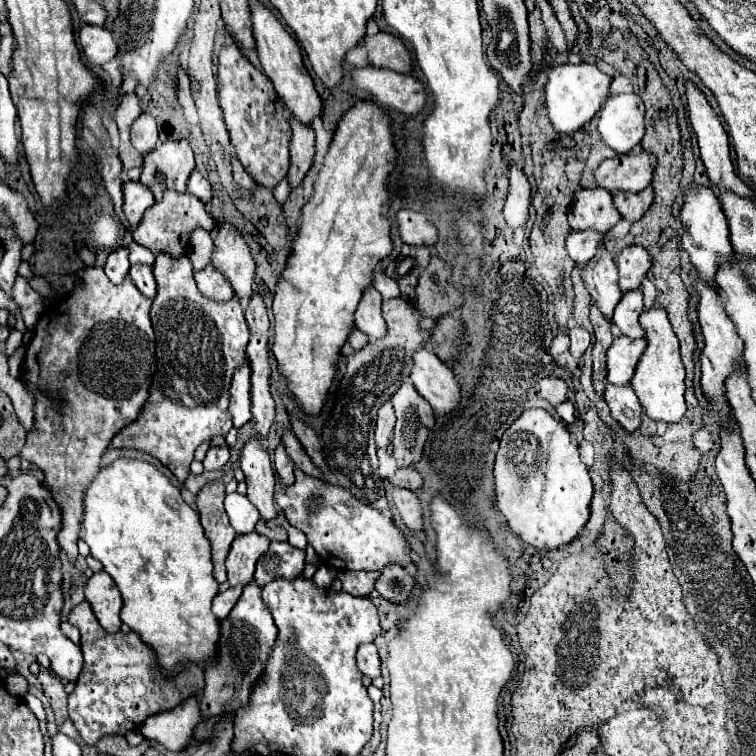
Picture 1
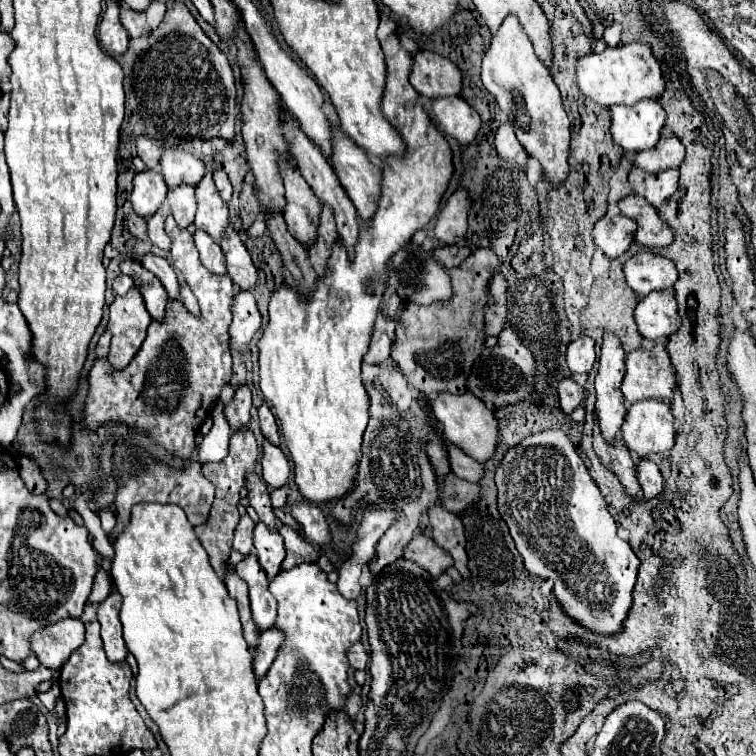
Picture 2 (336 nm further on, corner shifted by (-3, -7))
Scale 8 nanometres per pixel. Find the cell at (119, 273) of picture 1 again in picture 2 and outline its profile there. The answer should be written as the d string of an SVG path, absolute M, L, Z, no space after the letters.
M120 274L116 280L114 280L114 294L118 294L118 296L122 296L122 294L126 294L132 286L134 286L134 280L130 278L130 276L126 276L126 274Z

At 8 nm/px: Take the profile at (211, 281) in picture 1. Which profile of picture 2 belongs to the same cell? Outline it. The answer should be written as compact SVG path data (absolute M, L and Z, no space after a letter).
M196 230L194 232L194 242L200 252L202 264L212 272L212 274L226 274L226 262L224 262L224 252L220 244L216 244L206 232Z

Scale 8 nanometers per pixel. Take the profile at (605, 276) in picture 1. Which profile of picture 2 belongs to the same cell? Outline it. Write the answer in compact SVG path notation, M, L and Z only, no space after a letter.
M604 332L598 362L596 416L602 436L610 442L614 440L614 436L618 436L626 416L626 400L620 392L620 384L624 378L624 350L620 338L614 332Z

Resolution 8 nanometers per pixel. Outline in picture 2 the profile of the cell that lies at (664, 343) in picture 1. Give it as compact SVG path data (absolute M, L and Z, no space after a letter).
M664 400L634 402L626 412L622 438L636 458L672 450L676 428L670 404Z

